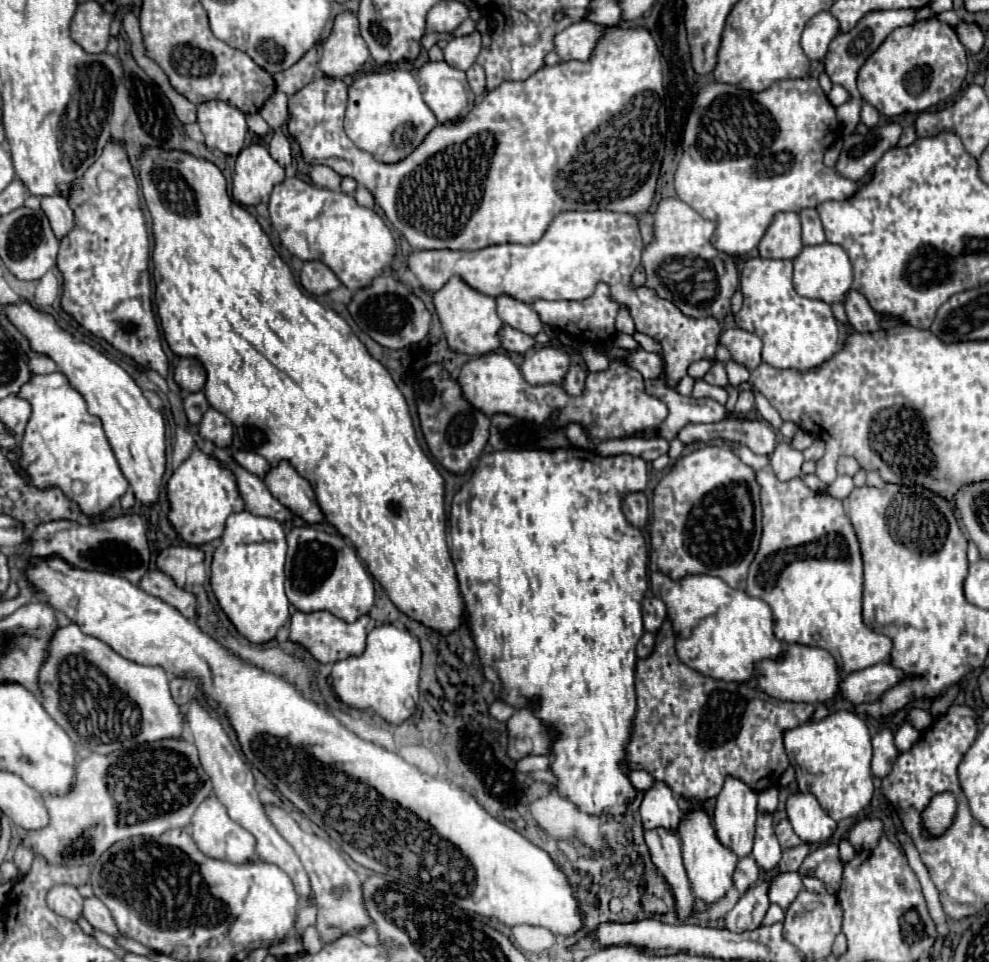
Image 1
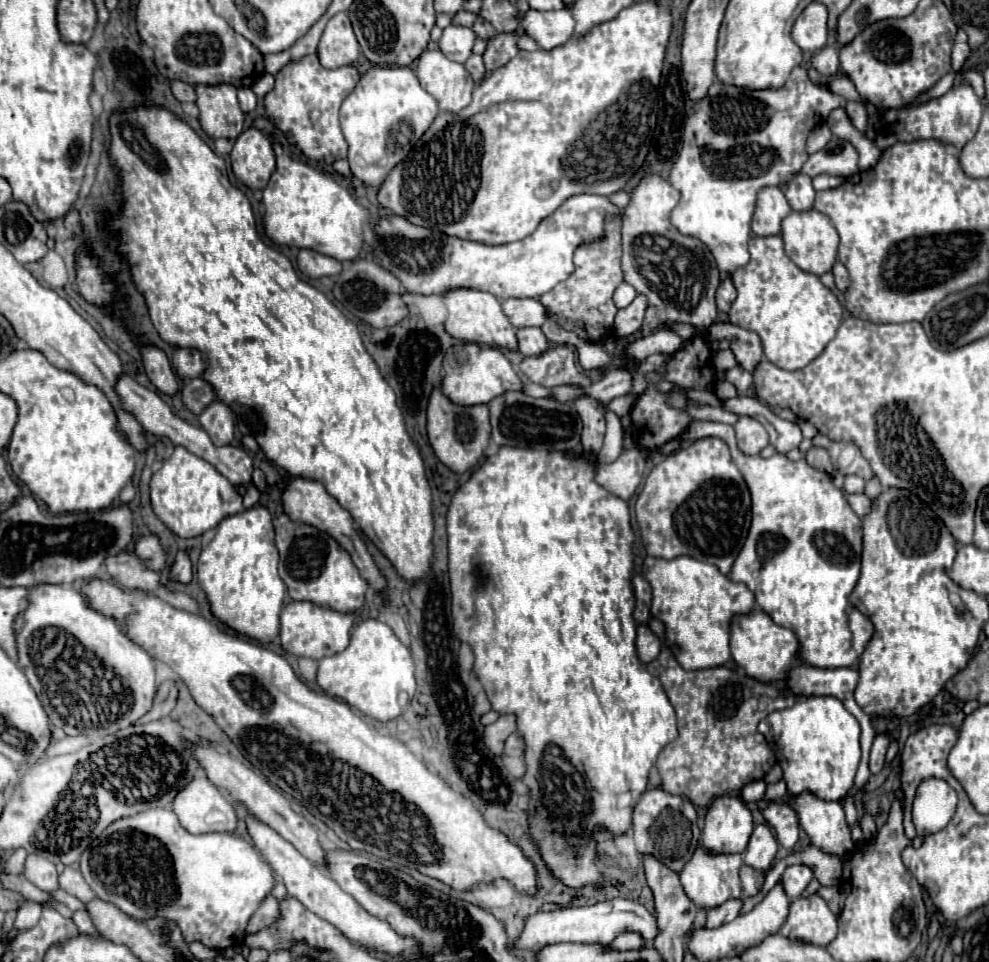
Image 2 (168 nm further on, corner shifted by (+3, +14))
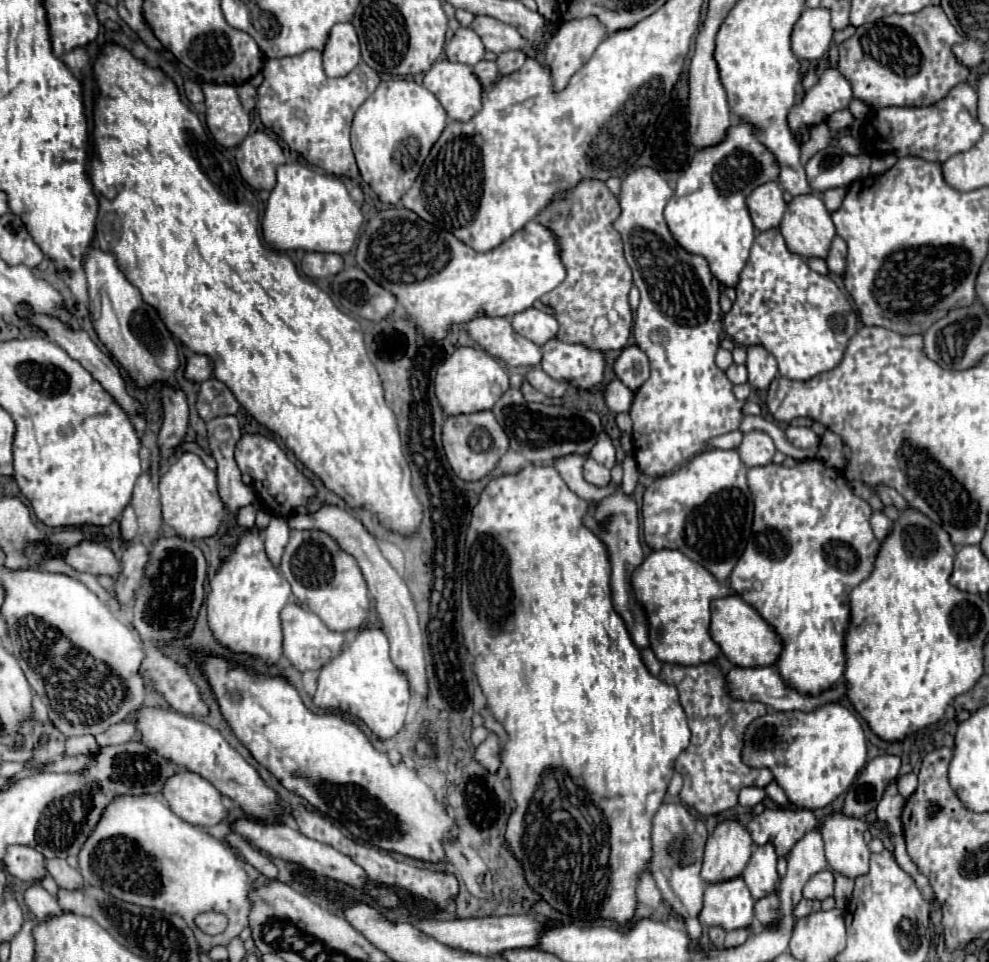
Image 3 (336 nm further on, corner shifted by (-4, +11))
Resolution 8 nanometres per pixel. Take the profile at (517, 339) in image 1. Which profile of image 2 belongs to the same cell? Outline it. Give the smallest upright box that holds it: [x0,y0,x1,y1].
[517,327,549,355]

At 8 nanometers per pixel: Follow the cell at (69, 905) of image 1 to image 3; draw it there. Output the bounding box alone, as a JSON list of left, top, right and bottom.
[2,846,48,884]

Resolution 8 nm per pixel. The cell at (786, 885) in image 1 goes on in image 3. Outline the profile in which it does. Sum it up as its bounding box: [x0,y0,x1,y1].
[804,870,834,900]

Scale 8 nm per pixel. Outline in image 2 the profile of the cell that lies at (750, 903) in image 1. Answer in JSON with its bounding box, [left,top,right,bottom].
[705,899,743,927]

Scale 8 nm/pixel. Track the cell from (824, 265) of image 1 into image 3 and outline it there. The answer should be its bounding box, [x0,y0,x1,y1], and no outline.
[780,194,836,258]

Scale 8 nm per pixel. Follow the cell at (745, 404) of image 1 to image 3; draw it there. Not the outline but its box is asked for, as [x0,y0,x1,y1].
[726,364,748,384]

